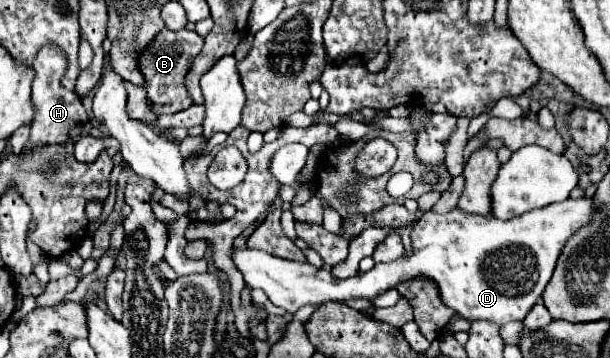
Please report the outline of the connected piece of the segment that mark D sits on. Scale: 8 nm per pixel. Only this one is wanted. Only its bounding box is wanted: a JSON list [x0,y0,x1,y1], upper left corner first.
[233,199,591,327]

